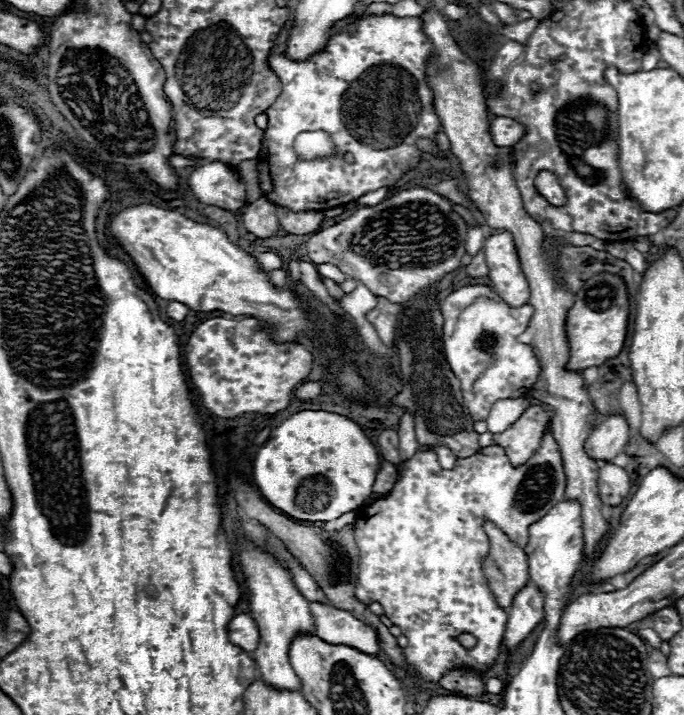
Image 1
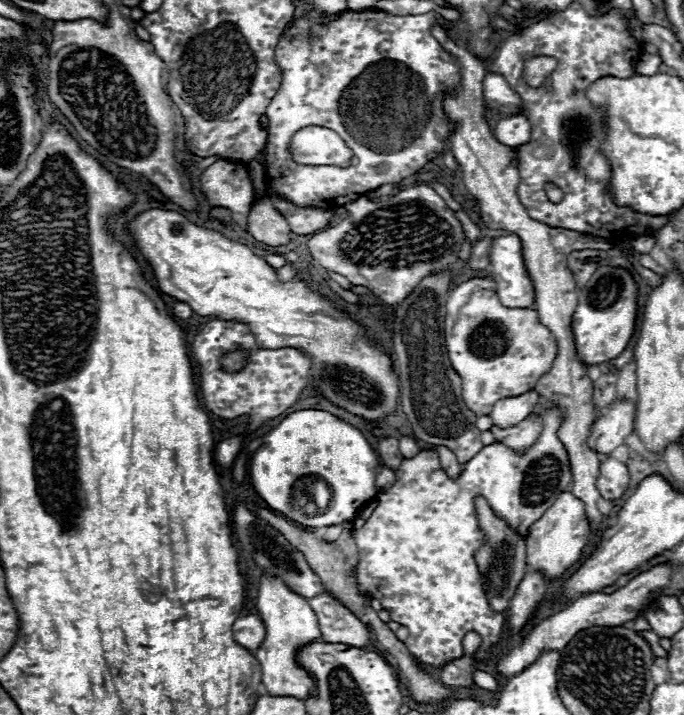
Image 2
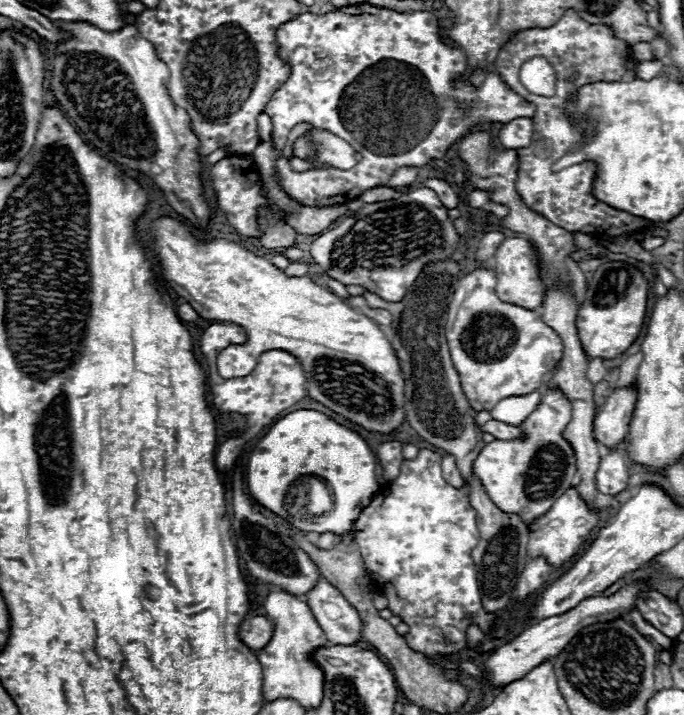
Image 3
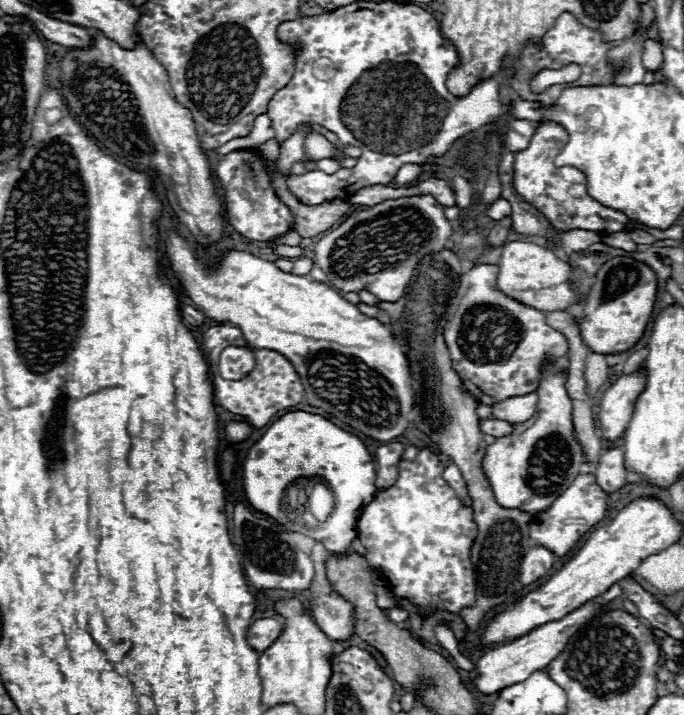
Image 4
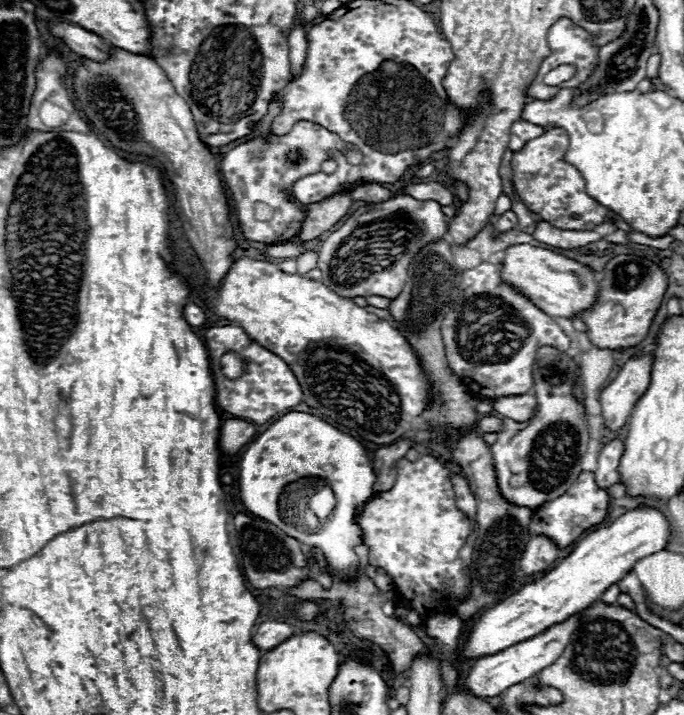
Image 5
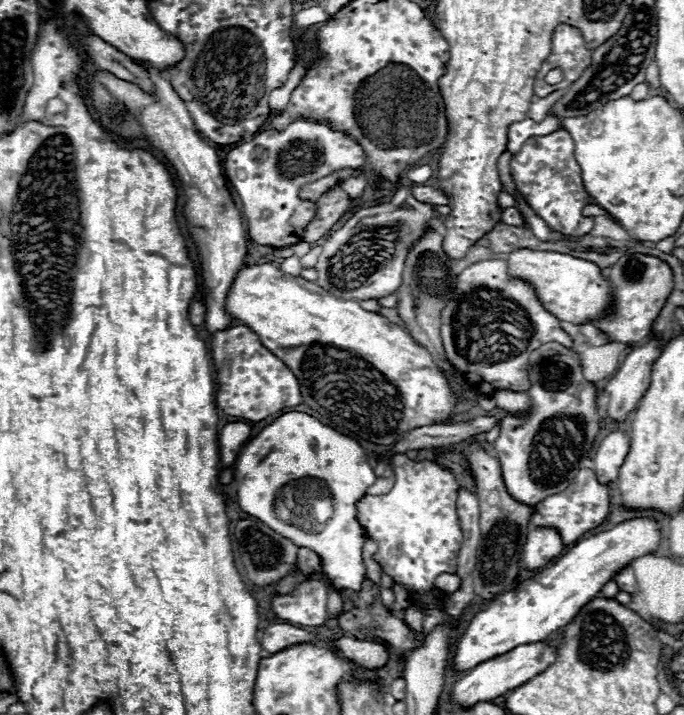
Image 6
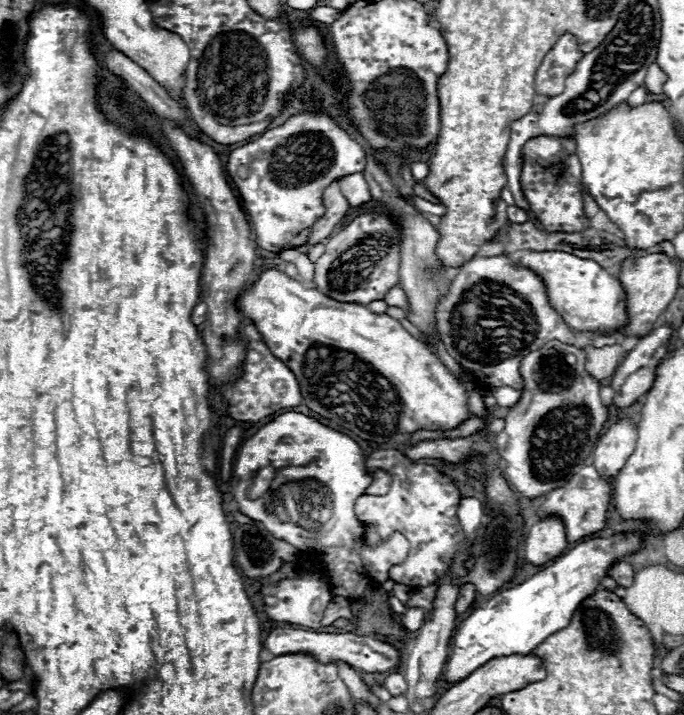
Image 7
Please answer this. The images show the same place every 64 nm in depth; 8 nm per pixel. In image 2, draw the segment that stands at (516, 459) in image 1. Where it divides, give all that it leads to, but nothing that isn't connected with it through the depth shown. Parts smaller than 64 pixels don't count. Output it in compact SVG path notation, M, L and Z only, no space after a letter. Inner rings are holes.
M528 416L526 420L522 420L516 426L510 426L510 428L494 426L494 436L496 436L496 442L502 442L514 450L526 450L528 446L534 444L540 430L542 430L540 418Z

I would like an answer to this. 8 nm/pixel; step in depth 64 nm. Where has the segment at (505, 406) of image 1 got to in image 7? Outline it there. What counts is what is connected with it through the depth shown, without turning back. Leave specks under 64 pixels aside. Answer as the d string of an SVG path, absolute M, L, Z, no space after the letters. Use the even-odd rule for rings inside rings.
M502 386L498 388L491 389L491 394L498 400L498 406L514 406L518 400L520 400L520 390L516 388L510 388L510 386Z

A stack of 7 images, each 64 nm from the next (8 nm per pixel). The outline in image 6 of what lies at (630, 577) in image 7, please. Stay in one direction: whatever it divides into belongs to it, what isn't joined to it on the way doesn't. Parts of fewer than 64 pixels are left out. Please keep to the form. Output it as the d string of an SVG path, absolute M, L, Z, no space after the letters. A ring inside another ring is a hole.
M632 566L622 568L618 574L614 574L614 582L620 586L620 590L624 592L636 592L636 578L634 578L634 570Z

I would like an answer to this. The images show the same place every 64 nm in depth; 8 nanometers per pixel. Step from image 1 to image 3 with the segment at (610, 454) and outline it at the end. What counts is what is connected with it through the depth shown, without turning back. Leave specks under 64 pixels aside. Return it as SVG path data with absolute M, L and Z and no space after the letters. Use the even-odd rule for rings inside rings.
M636 384L616 388L598 410L594 420L594 438L608 448L620 444L628 434L628 424L636 406Z

